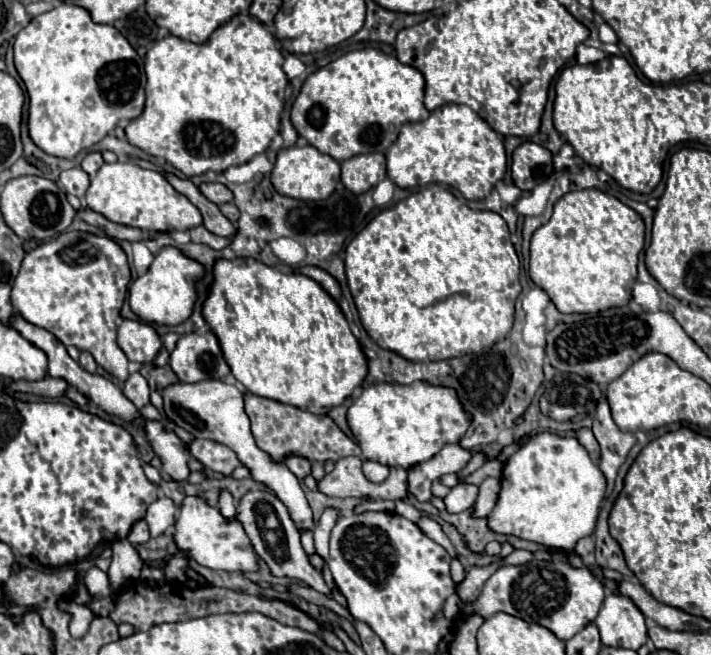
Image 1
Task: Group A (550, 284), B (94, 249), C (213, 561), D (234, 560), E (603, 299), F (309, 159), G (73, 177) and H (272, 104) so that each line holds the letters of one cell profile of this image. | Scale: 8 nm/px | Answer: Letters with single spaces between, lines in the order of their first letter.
A E
B
C D
F
G
H

